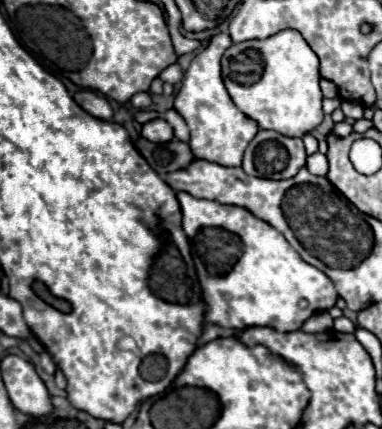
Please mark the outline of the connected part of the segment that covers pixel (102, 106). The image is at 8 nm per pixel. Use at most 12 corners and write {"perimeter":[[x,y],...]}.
{"perimeter":[[88,89],[78,91],[74,101],[96,119],[112,119],[108,99]]}

